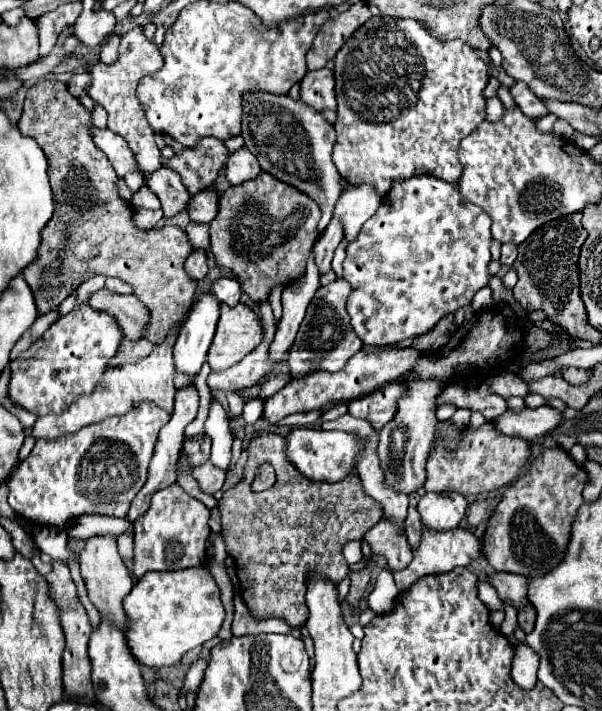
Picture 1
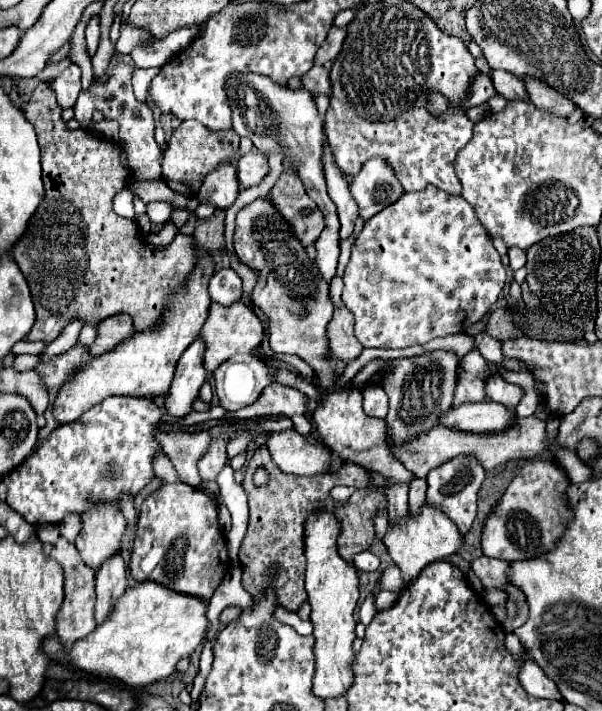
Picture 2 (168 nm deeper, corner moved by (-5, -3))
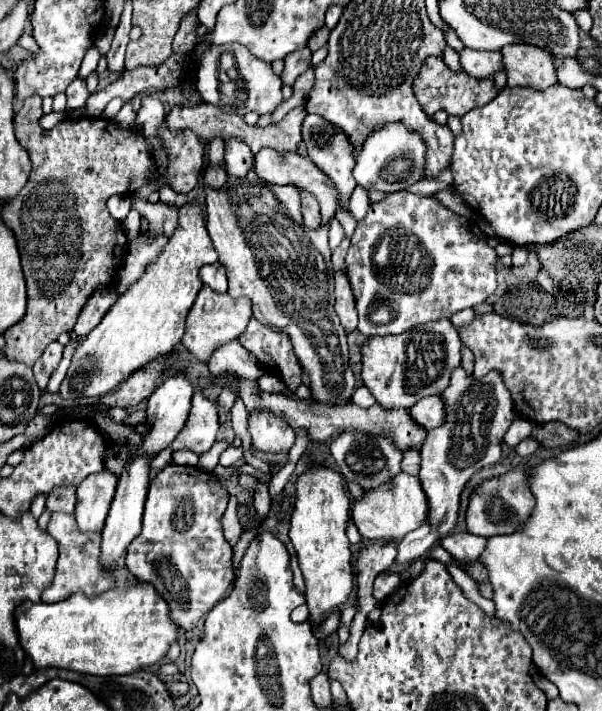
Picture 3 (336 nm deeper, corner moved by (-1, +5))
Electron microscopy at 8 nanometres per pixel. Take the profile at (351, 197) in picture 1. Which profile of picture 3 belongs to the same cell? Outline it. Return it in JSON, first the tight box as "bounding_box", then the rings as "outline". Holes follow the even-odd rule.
{"bounding_box":[353,122,427,192],"outline":[[[391,122],[375,130],[375,134],[367,138],[363,150],[357,154],[357,166],[353,170],[353,176],[357,184],[361,184],[367,190],[381,190],[381,192],[405,190],[407,186],[421,180],[423,166],[427,162],[425,152],[427,152],[427,142],[423,142],[421,134],[407,130],[401,122]]]}

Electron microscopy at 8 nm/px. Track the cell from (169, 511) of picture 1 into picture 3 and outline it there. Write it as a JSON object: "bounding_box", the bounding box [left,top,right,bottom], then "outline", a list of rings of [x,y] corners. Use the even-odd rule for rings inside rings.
{"bounding_box":[125,464,235,632],"outline":[[[171,464],[151,480],[145,502],[145,514],[143,514],[143,530],[127,546],[127,558],[125,558],[127,570],[139,582],[153,584],[159,596],[167,602],[171,620],[179,626],[181,632],[193,630],[197,622],[209,614],[211,606],[215,606],[225,596],[225,592],[235,580],[233,548],[225,540],[221,528],[221,518],[227,510],[227,502],[229,502],[229,492],[215,474],[203,472],[199,468]]]}

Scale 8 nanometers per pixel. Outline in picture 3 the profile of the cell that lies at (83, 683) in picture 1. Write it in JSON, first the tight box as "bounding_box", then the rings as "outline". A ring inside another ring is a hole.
{"bounding_box":[41,514,115,602],"outline":[[[53,514],[49,520],[49,534],[59,542],[59,558],[57,558],[57,570],[51,586],[43,590],[41,600],[43,602],[59,602],[63,598],[69,598],[77,590],[83,590],[89,596],[101,594],[115,586],[113,572],[105,570],[101,566],[101,532],[81,532],[77,530],[77,522],[73,514]]]}

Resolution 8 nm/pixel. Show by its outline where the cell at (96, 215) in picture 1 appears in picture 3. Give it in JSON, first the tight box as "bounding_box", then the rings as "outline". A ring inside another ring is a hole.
{"bounding_box":[1,96,205,366],"outline":[[[39,96],[27,98],[21,106],[21,112],[17,112],[15,116],[15,136],[19,144],[29,152],[31,174],[23,190],[15,198],[11,198],[11,202],[1,204],[1,218],[15,232],[19,244],[29,298],[27,314],[5,334],[5,356],[9,360],[17,360],[31,366],[39,360],[45,346],[57,340],[61,332],[73,330],[81,308],[89,300],[87,296],[101,286],[109,286],[123,261],[124,245],[128,240],[124,235],[123,226],[111,218],[105,206],[107,198],[116,194],[129,195],[129,192],[131,195],[149,184],[157,184],[157,190],[161,190],[163,186],[171,186],[177,194],[187,194],[197,184],[205,156],[205,144],[195,132],[171,132],[167,130],[167,124],[163,120],[157,136],[167,154],[167,170],[165,174],[161,174],[161,162],[155,160],[153,146],[139,130],[123,130],[115,126],[111,120],[103,118],[81,118],[77,122],[57,124],[51,132],[45,132],[39,126],[41,116],[43,110]]]}

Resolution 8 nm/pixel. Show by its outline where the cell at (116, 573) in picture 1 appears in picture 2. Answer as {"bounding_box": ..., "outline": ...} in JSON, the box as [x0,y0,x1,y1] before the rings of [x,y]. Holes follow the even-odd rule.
{"bounding_box":[75,506,125,570],"outline":[[[99,506],[91,512],[83,514],[83,528],[75,540],[75,546],[93,570],[99,570],[99,566],[121,552],[121,538],[125,534],[125,518],[119,510],[113,506]]]}

